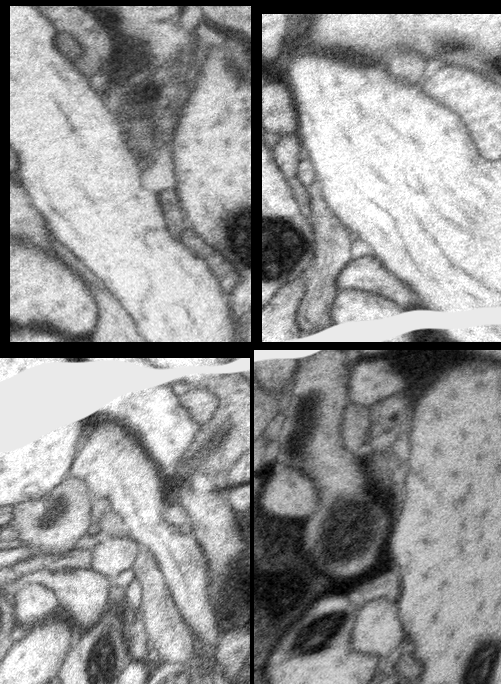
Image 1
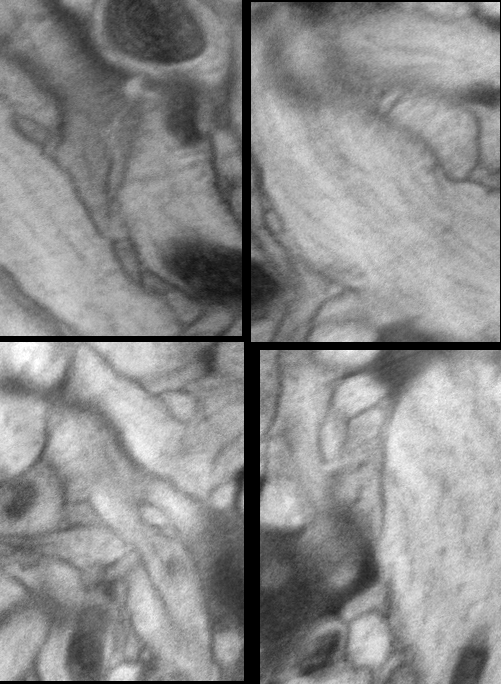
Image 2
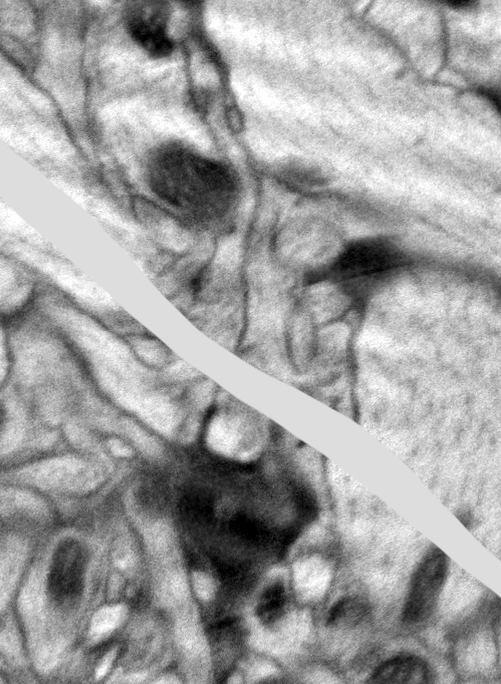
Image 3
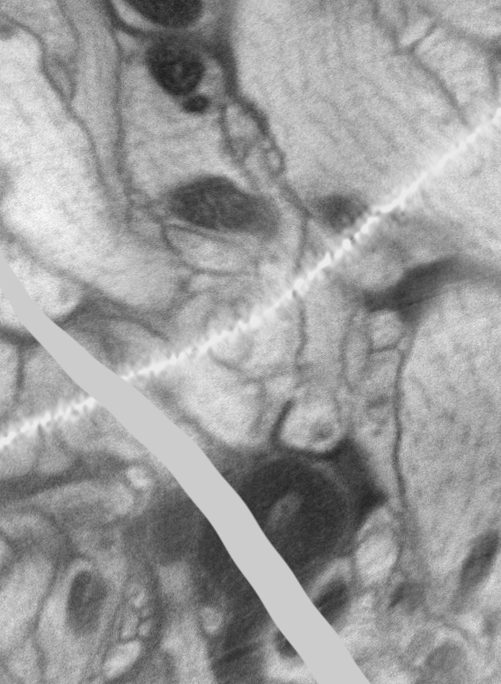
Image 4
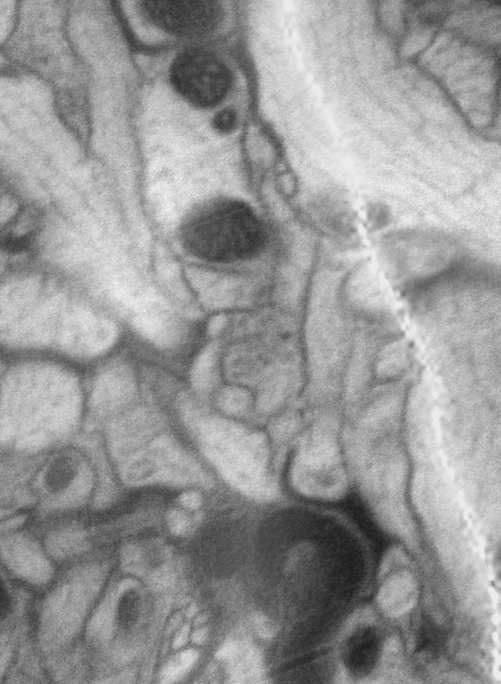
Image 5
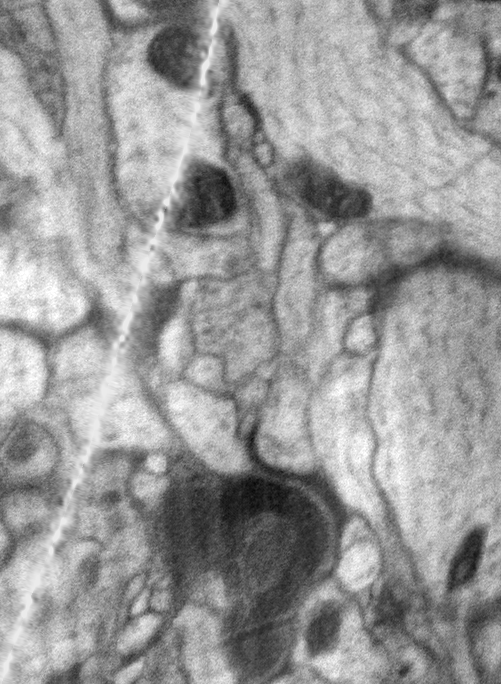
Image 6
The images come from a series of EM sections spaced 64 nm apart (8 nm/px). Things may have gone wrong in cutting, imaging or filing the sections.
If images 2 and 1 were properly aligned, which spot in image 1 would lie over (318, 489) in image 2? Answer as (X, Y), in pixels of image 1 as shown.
(335, 474)

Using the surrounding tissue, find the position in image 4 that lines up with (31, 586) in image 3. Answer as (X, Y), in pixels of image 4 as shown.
(50, 620)

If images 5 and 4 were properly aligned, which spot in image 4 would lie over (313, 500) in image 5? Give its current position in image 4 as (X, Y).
(304, 451)

